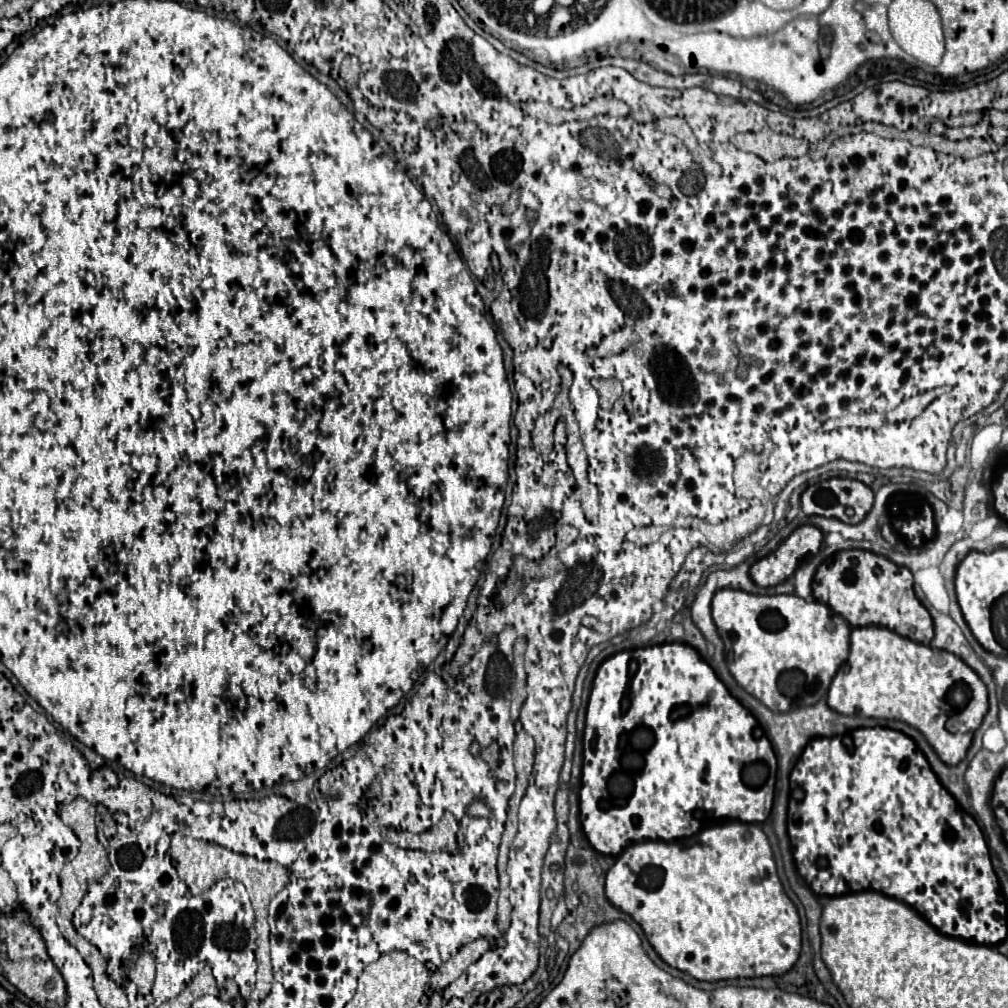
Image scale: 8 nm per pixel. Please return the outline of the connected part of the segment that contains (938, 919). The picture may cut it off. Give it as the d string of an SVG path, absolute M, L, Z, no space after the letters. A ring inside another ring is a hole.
M882 726L874 728L858 728L842 736L832 738L814 738L798 758L792 774L790 774L792 788L800 786L804 790L804 800L796 802L790 800L788 806L788 836L790 836L790 848L792 856L798 868L798 874L804 878L804 882L810 886L810 890L818 896L852 896L852 892L884 892L884 896L898 896L898 900L906 900L918 916L930 920L938 932L946 932L946 936L958 936L958 940L974 940L974 944L988 944L988 940L1004 940L1006 936L1006 904L1000 892L998 878L992 870L990 854L986 840L976 824L976 820L968 814L964 814L958 808L958 802L938 784L938 778L934 772L930 772L930 764L926 764L926 758L922 752L918 752L914 740L910 740L906 734Z

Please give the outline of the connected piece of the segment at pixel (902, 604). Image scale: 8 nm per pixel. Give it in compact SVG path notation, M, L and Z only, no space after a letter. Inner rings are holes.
M844 550L836 556L824 560L814 576L812 594L818 602L830 606L834 612L846 618L850 626L886 626L898 632L904 638L910 638L920 644L928 644L934 636L932 618L928 610L918 602L912 590L912 574L908 568L902 568L884 556L866 552L866 550ZM852 572L856 582L848 584L844 574Z

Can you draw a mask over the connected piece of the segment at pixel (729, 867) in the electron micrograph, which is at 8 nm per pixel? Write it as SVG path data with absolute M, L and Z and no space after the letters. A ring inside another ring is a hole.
M726 820L674 842L636 842L608 870L606 898L614 908L630 914L642 926L652 948L668 966L696 980L718 982L782 976L794 966L800 954L800 918L784 894L768 838L758 824Z

